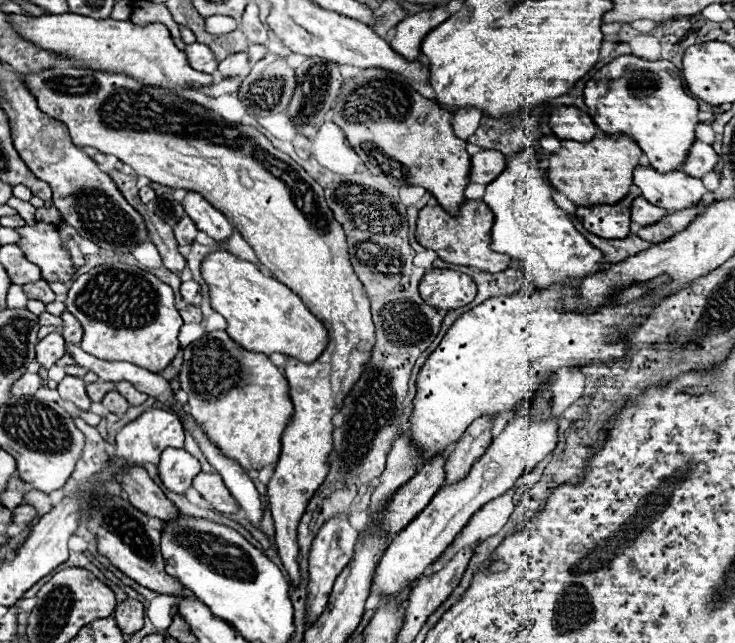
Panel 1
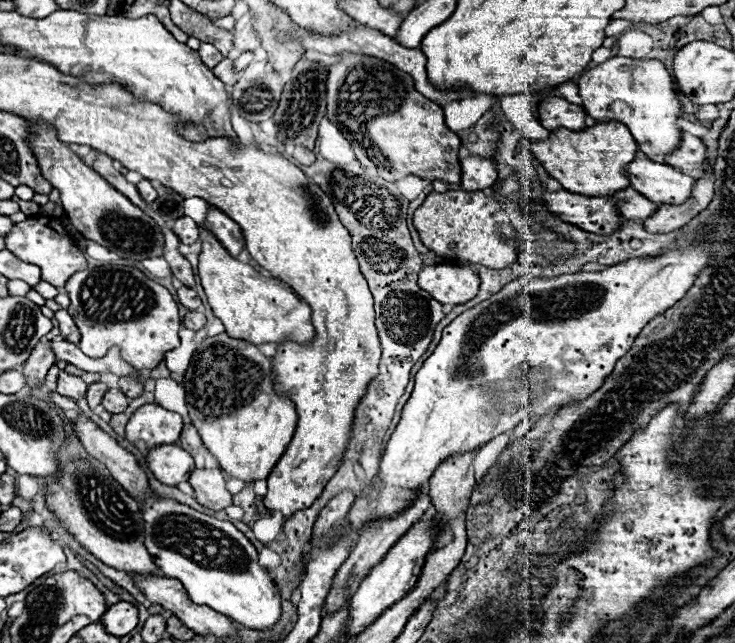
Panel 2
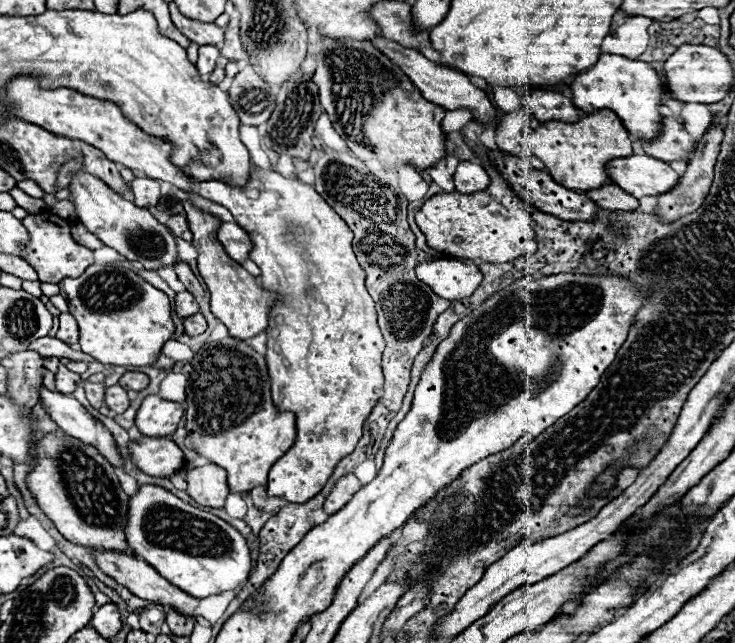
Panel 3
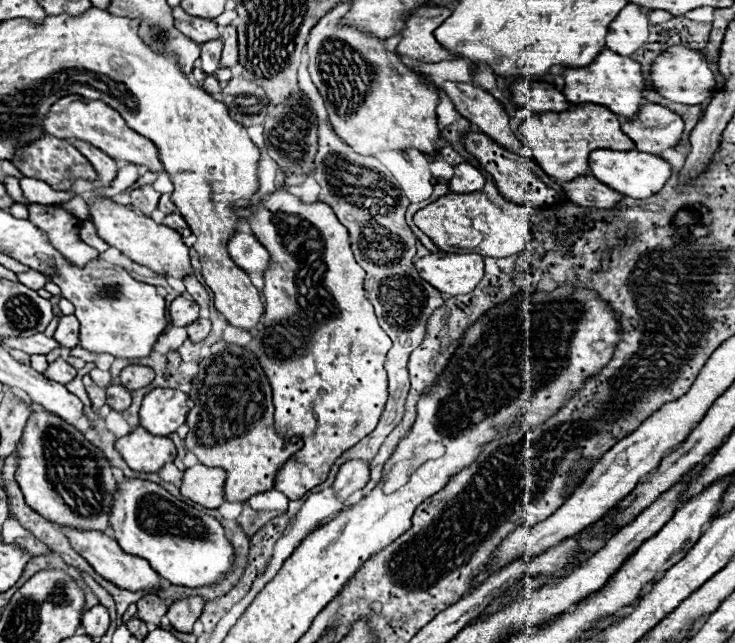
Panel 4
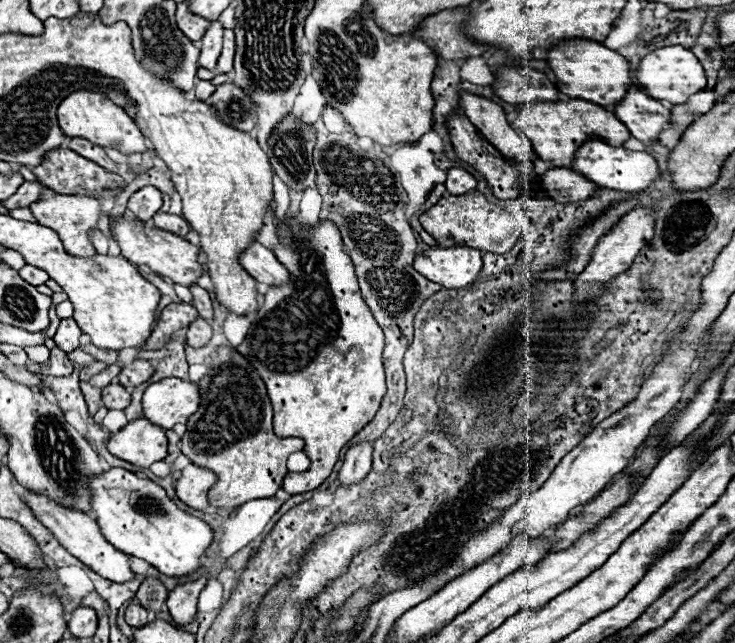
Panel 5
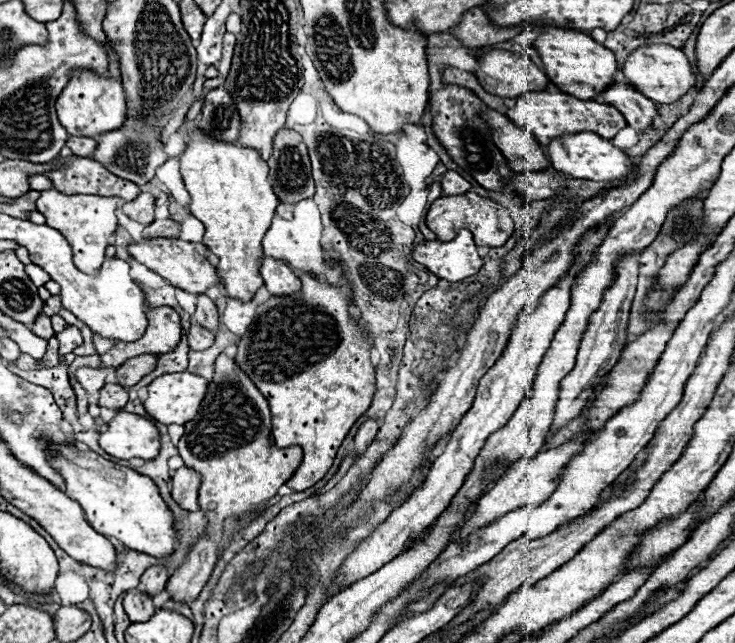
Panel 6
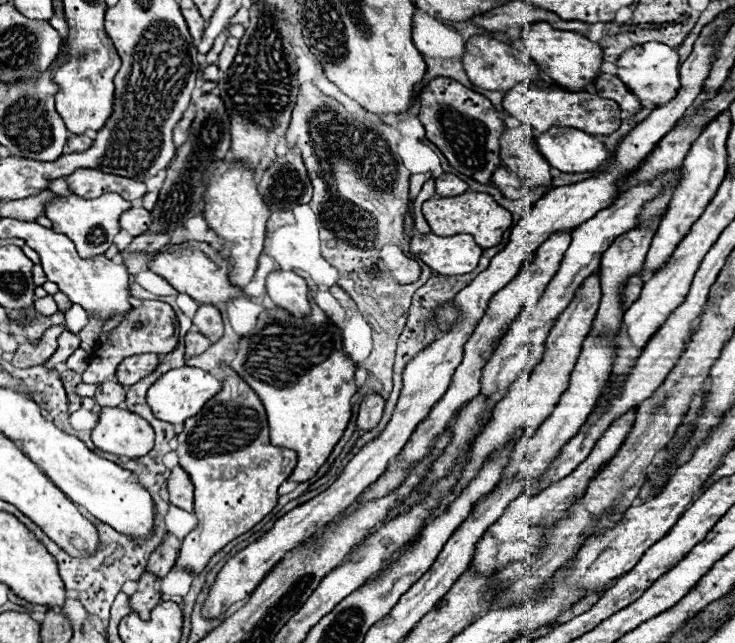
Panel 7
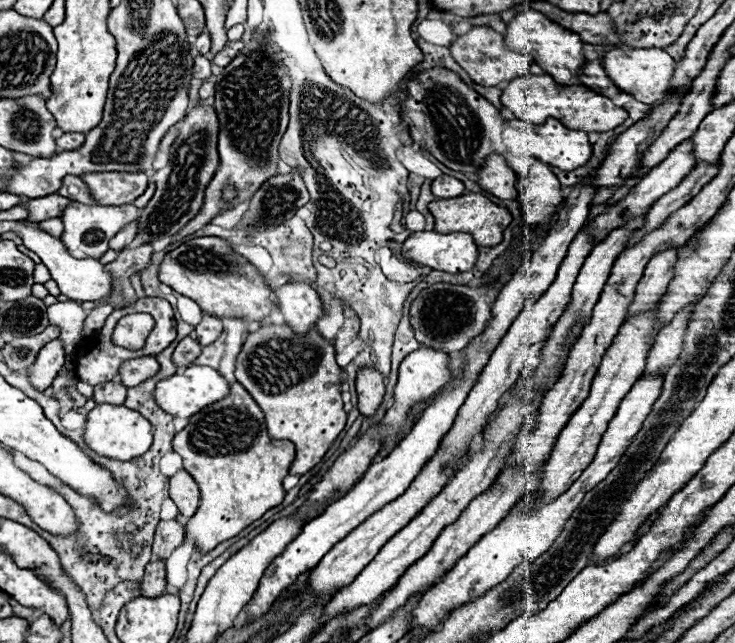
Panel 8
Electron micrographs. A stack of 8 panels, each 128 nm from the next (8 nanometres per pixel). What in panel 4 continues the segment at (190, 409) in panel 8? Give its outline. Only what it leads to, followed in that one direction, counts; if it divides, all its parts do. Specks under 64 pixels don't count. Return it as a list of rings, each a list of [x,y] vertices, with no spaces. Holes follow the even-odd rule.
[[[154,388],[142,400],[140,424],[156,436],[168,436],[184,424],[188,410],[188,394],[176,388]]]

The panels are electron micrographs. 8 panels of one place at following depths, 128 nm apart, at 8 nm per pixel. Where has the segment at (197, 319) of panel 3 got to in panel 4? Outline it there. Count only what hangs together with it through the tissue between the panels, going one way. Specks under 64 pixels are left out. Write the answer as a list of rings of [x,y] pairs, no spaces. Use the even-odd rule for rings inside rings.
[[[198,318],[194,324],[188,326],[188,336],[192,342],[202,342],[210,334],[210,320],[208,318]]]

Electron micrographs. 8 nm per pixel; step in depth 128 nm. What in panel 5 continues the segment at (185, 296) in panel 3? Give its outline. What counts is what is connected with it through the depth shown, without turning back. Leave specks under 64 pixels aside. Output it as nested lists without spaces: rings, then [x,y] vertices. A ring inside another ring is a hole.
[[[170,304],[160,312],[160,318],[154,324],[154,330],[150,334],[150,340],[142,346],[142,350],[156,350],[162,348],[174,332],[186,328],[198,318],[198,312],[192,304]]]

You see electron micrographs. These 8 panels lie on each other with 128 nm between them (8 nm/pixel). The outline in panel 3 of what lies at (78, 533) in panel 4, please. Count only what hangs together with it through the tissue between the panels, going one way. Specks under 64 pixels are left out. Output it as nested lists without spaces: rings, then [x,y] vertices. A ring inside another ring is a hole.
[[[88,548],[90,550],[90,554],[94,556],[94,560],[96,560],[96,564],[98,564],[98,568],[102,570],[102,572],[106,572],[108,576],[112,576],[118,584],[122,584],[122,586],[126,586],[132,594],[136,594],[136,596],[140,596],[140,598],[144,598],[144,600],[150,600],[150,602],[154,602],[154,604],[162,604],[162,606],[172,606],[172,608],[176,608],[178,612],[182,612],[182,614],[186,614],[186,616],[194,616],[194,610],[196,610],[196,606],[198,606],[198,600],[196,598],[192,598],[192,596],[188,596],[186,592],[182,592],[180,588],[176,588],[176,586],[172,586],[166,578],[162,578],[150,564],[146,564],[144,560],[140,560],[140,558],[136,558],[136,556],[126,556],[126,554],[120,554],[120,552],[102,552],[102,550],[94,550],[94,548]]]

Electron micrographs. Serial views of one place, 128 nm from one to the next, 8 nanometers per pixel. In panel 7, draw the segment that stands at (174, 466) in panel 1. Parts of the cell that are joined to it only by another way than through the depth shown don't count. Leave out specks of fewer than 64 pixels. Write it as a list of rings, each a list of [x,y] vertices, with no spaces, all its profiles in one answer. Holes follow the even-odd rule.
[[[102,408],[98,414],[98,424],[92,430],[92,442],[102,452],[126,458],[140,458],[154,448],[154,430],[144,418],[126,408]]]

